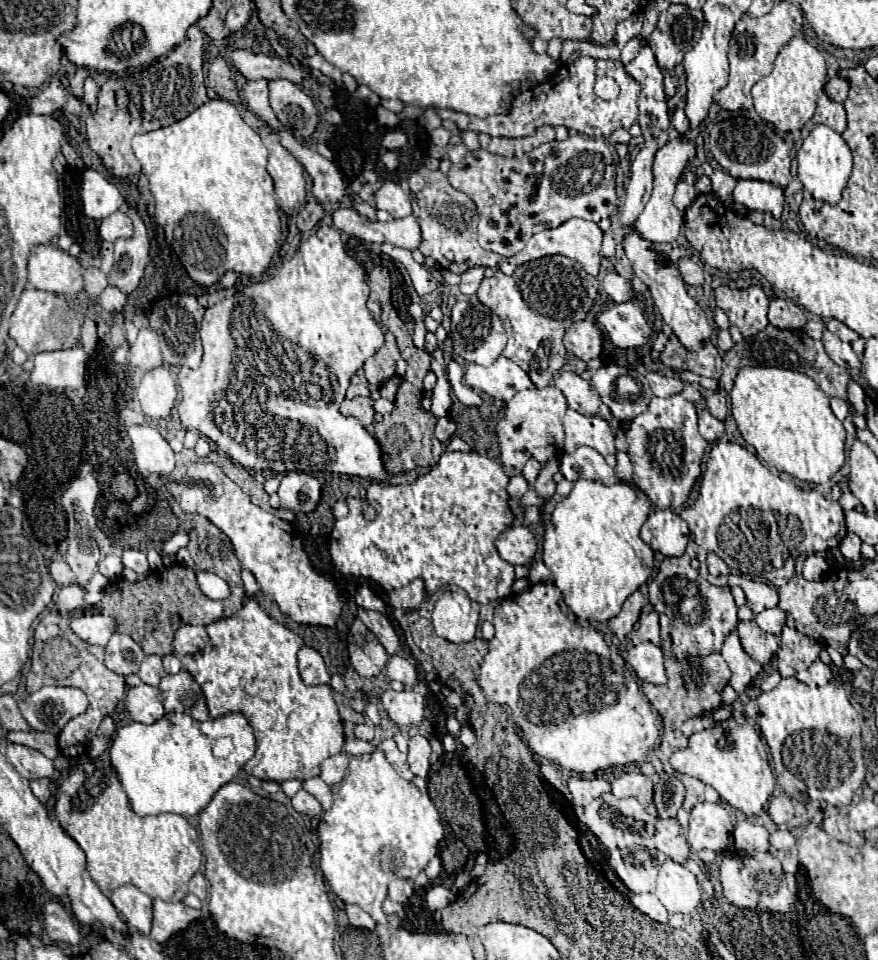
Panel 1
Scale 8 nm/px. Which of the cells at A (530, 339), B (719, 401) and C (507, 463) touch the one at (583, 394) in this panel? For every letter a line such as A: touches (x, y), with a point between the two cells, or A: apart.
A: touches (555, 374)
B: apart
C: touches (561, 392)

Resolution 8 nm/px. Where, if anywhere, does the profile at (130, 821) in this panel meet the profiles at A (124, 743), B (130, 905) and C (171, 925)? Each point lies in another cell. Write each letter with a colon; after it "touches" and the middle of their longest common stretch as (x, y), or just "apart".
A: touches (128, 802)
B: touches (135, 886)
C: touches (167, 901)

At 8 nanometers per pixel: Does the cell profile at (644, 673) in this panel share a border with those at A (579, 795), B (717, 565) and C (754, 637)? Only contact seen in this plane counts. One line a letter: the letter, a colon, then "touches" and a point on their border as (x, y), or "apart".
A: apart
B: apart
C: apart

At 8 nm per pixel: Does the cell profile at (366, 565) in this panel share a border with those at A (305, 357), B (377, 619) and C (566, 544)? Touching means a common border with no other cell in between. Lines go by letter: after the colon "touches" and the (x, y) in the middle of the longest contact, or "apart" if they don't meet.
A: touches (378, 481)
B: apart
C: apart

